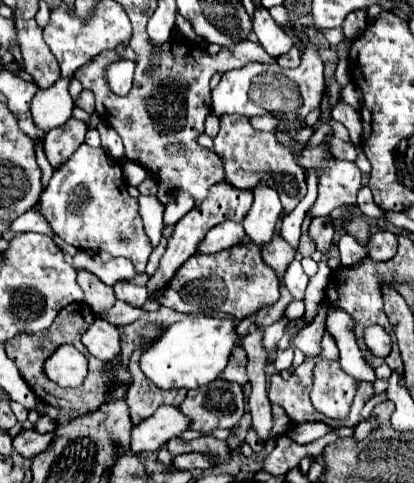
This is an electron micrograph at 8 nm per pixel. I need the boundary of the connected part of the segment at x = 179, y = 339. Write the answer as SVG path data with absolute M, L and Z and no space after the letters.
M197 315L187 317L179 323L163 329L161 337L153 341L141 359L141 369L151 383L161 389L193 389L215 381L229 363L235 345L239 345L237 321L215 315Z

